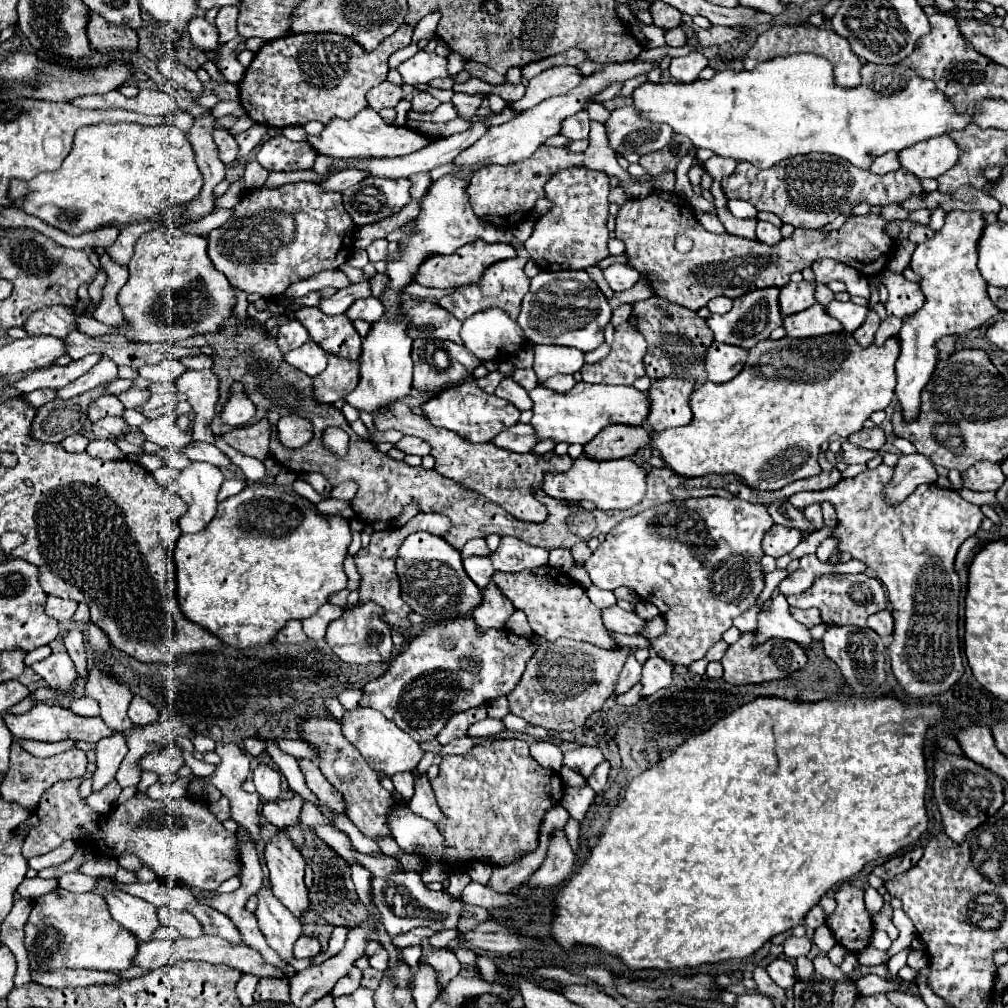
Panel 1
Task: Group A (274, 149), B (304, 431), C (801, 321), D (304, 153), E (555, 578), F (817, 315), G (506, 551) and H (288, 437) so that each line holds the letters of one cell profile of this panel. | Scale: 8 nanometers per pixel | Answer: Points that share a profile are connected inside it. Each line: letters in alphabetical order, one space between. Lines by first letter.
A D
B H
C F
E
G

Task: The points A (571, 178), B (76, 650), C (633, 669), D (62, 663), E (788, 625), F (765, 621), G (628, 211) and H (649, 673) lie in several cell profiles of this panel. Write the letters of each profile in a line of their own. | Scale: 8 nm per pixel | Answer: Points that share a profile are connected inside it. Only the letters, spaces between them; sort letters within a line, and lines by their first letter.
A
B
C
D
E F
G
H

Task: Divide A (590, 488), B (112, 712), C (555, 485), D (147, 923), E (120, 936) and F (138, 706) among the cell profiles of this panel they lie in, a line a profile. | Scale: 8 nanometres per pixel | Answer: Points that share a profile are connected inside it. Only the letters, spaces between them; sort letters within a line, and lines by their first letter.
A C
B
D
E
F

